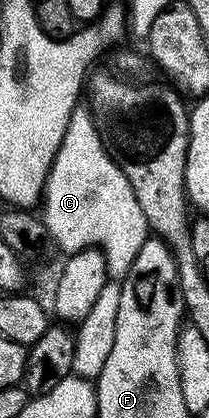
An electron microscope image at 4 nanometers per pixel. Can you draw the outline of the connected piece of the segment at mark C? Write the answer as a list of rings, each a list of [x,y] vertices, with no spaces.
[[[76,106],[75,112],[69,117],[69,125],[65,129],[65,137],[57,149],[55,160],[51,166],[51,171],[49,174],[47,174],[47,184],[43,186],[43,194],[41,196],[41,208],[42,207],[43,211],[41,211],[41,218],[43,221],[43,226],[46,229],[48,236],[53,237],[54,241],[59,245],[60,249],[63,250],[64,254],[68,255],[73,252],[83,251],[85,248],[96,247],[106,259],[106,269],[108,276],[111,279],[107,281],[104,289],[101,289],[100,296],[97,297],[95,304],[93,304],[91,312],[89,312],[88,316],[77,325],[75,337],[76,352],[73,353],[74,374],[78,375],[81,379],[95,381],[98,380],[101,369],[105,369],[105,357],[109,357],[109,353],[111,353],[113,349],[113,336],[116,332],[118,306],[121,303],[120,289],[122,284],[119,281],[121,281],[124,276],[127,275],[129,269],[132,268],[133,261],[136,260],[137,253],[140,252],[141,245],[143,245],[145,240],[149,238],[150,227],[148,222],[145,221],[145,213],[141,213],[141,205],[137,205],[137,197],[133,197],[133,189],[129,185],[129,181],[125,177],[125,173],[121,173],[119,166],[112,161],[110,153],[103,148],[103,142],[99,136],[99,129],[95,125],[95,117],[91,114],[90,110],[88,110],[86,106]]]

